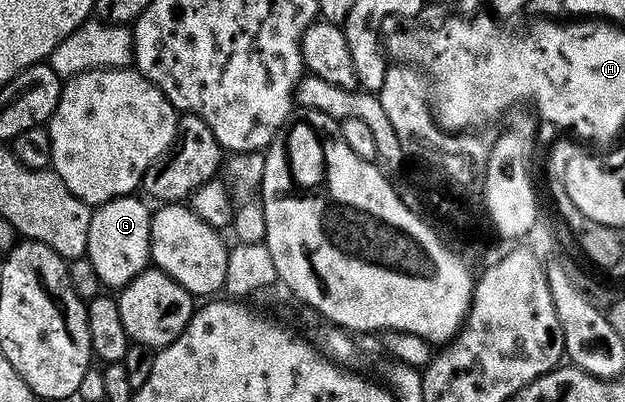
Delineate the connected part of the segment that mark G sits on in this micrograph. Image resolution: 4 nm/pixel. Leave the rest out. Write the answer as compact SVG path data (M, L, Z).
M132 194L129 196L119 196L115 200L110 200L104 204L98 205L91 213L91 221L89 222L89 242L87 243L87 260L93 262L93 266L97 270L97 278L101 278L101 282L108 289L111 290L121 290L126 286L133 278L137 278L143 272L146 272L149 265L151 264L151 214L152 209L150 207L146 208L141 201L138 200L138 195Z

